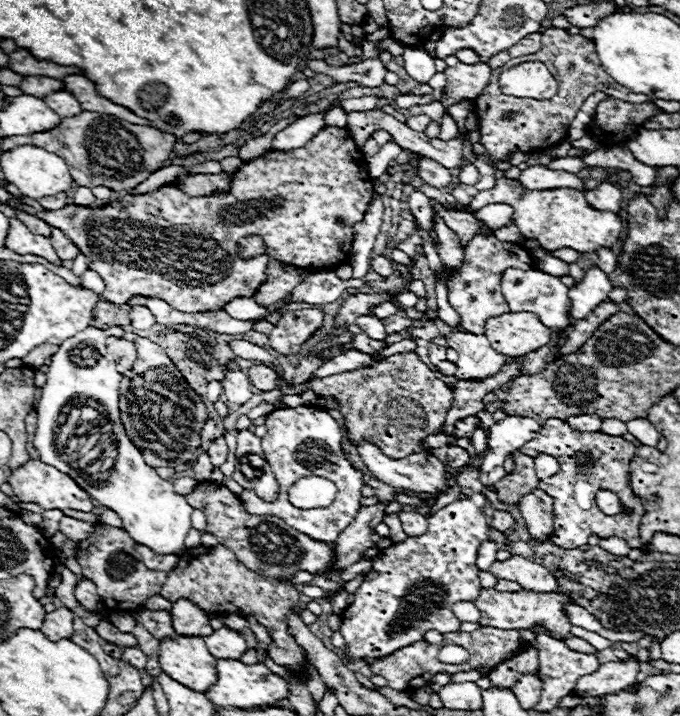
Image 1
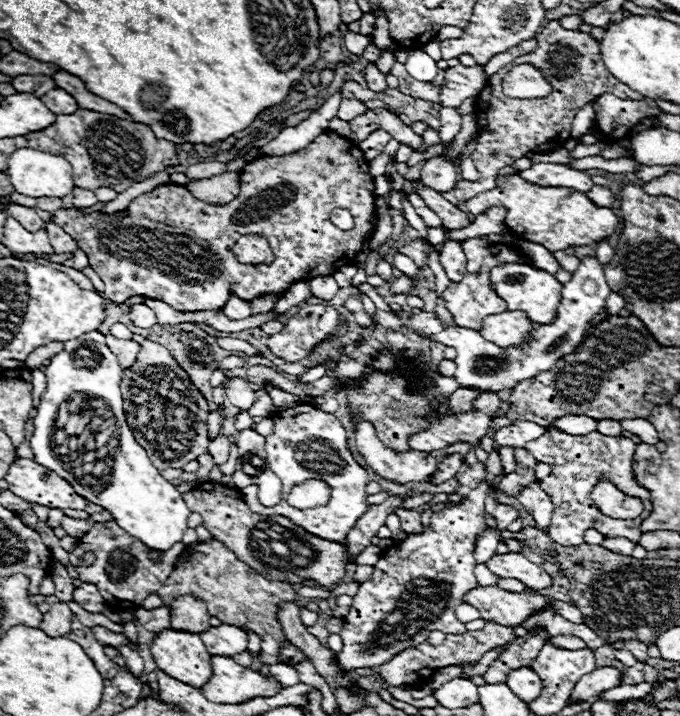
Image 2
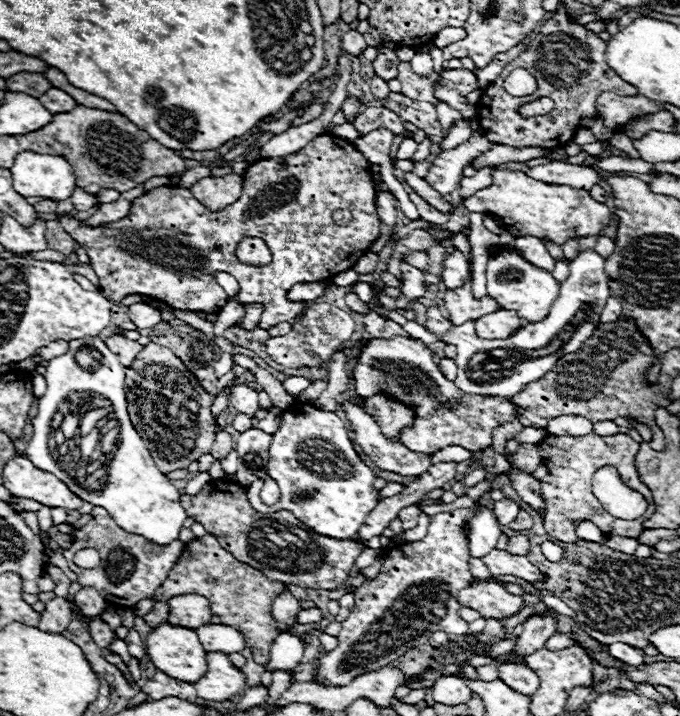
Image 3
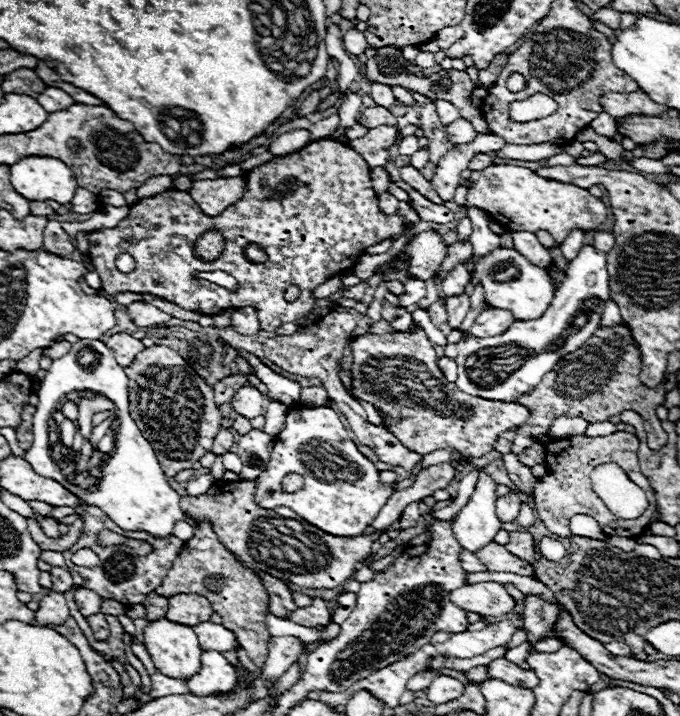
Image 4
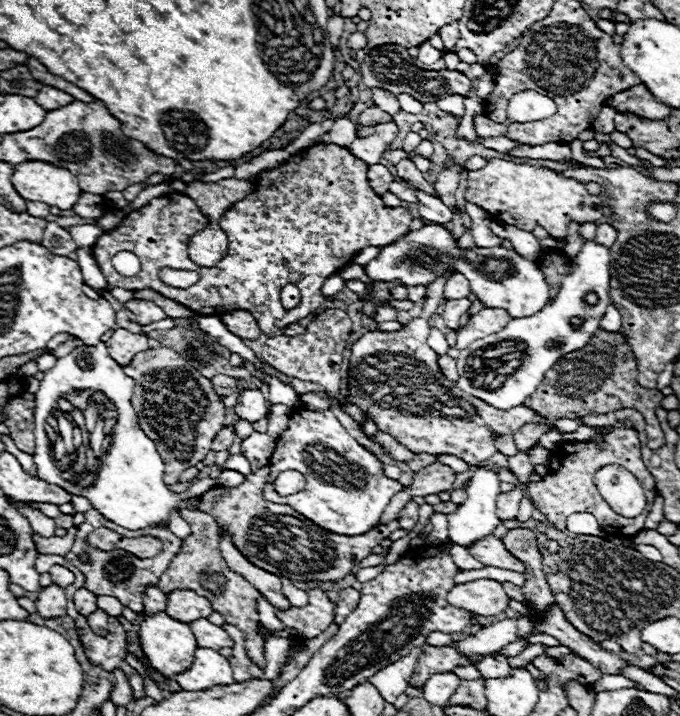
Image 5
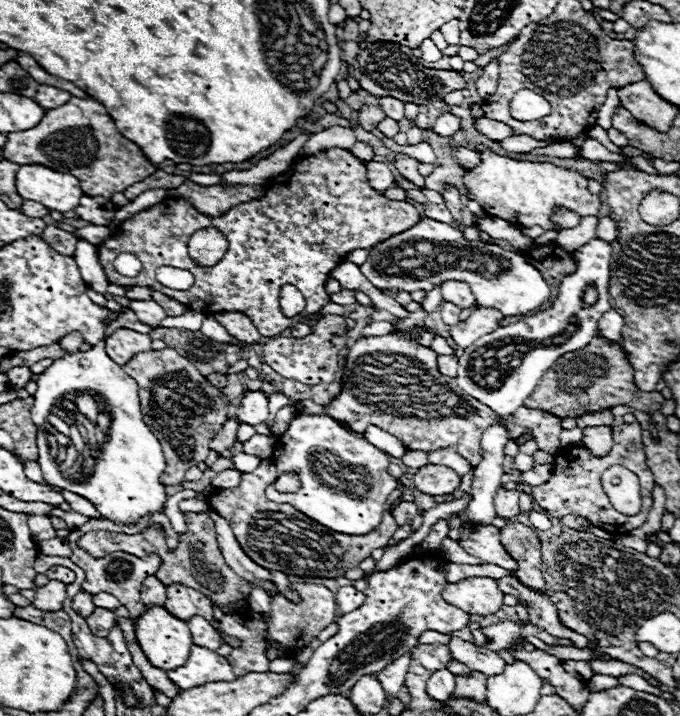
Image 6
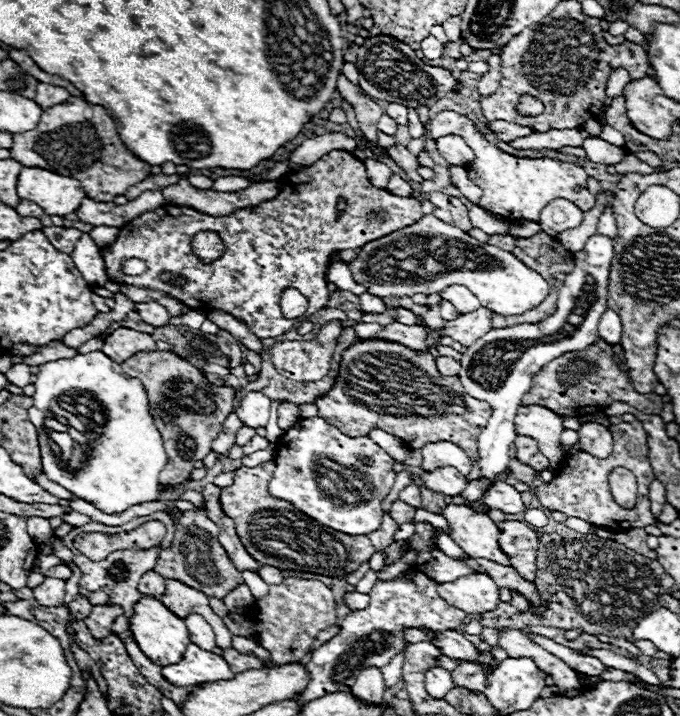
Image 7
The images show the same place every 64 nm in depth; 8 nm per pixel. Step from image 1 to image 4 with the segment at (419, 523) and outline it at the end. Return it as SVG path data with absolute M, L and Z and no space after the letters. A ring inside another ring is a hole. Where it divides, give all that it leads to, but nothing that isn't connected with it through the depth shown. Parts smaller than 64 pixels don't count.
M412 504L412 506L406 506L402 516L400 516L400 528L414 528L418 524L418 518L420 518L420 510L418 510L418 504Z

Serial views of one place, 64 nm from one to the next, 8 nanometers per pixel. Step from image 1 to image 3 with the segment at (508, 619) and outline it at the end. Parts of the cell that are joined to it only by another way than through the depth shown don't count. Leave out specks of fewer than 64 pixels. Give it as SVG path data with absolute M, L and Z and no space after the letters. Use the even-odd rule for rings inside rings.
M476 582L456 594L460 606L468 606L482 614L482 618L504 620L520 610L522 598L508 594L498 582Z

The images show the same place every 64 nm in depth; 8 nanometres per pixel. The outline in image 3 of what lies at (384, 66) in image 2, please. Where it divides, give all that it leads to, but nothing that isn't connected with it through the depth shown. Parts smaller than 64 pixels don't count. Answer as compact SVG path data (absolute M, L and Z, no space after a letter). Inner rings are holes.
M380 48L376 60L372 62L372 70L378 78L382 78L386 82L392 78L398 78L398 56L396 56L396 52L390 48Z

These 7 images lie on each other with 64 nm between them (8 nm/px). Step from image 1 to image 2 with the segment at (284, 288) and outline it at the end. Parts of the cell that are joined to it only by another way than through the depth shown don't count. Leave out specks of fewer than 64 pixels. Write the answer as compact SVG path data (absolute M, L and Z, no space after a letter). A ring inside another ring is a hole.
M272 296L252 300L252 302L250 302L252 316L256 316L256 314L264 314L264 312L270 312L270 310L272 310L272 306L274 306L274 302L276 302L276 298L272 298Z

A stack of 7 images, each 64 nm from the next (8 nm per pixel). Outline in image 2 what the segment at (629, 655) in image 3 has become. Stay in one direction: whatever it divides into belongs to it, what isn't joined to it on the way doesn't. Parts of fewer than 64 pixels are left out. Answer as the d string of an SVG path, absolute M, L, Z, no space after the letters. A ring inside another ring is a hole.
M615 642L611 644L615 657L626 667L634 666L638 660L634 655L625 648L623 642Z

